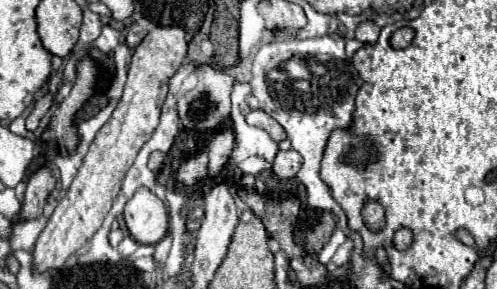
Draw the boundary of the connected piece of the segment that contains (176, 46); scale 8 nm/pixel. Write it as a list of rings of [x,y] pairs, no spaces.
[[[154,27],[142,43],[134,49],[124,93],[112,113],[112,117],[102,125],[100,133],[92,141],[78,175],[74,177],[68,193],[54,209],[44,231],[40,233],[32,249],[32,269],[36,273],[46,273],[50,269],[62,269],[66,259],[74,255],[92,235],[100,229],[104,217],[108,215],[120,183],[134,163],[140,147],[154,133],[160,109],[168,93],[168,81],[178,71],[186,59],[186,33],[180,27]]]

